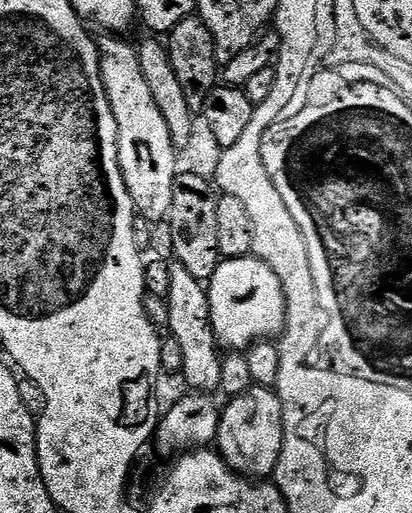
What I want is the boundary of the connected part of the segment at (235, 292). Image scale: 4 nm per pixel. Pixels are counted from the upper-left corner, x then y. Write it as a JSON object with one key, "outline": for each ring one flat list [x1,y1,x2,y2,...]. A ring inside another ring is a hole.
{"outline":[[255,256,221,259,218,270,207,281,214,334,224,350,247,350,261,340,279,337,284,330,287,306,282,282,266,262]]}

